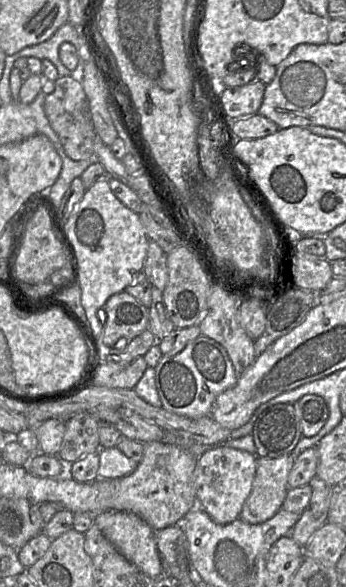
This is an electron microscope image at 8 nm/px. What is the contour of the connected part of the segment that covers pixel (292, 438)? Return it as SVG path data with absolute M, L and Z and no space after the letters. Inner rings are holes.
M279 403L267 408L256 420L252 435L257 457L291 454L303 436L294 404Z

